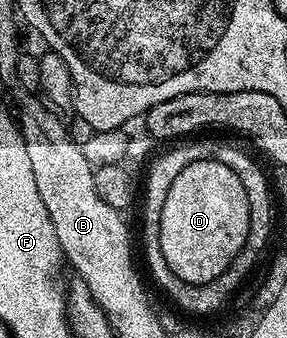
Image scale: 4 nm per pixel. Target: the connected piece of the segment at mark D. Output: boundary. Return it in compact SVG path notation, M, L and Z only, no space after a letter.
M215 160L186 163L163 191L158 240L167 265L194 287L212 284L244 249L249 231L249 205L242 176L234 166Z

